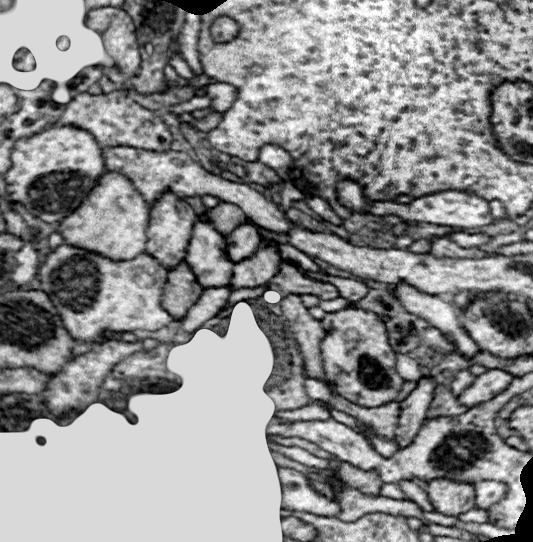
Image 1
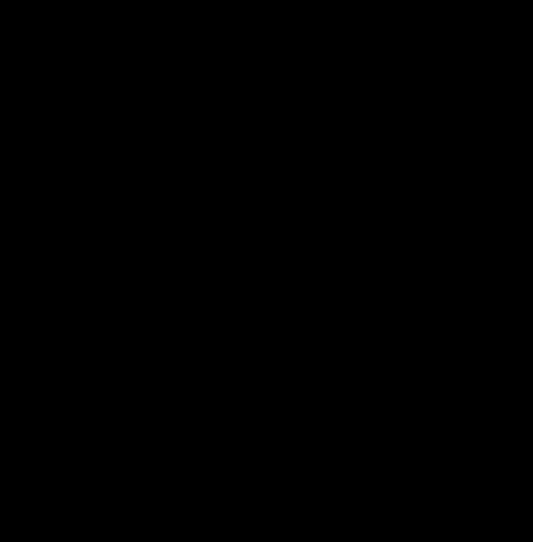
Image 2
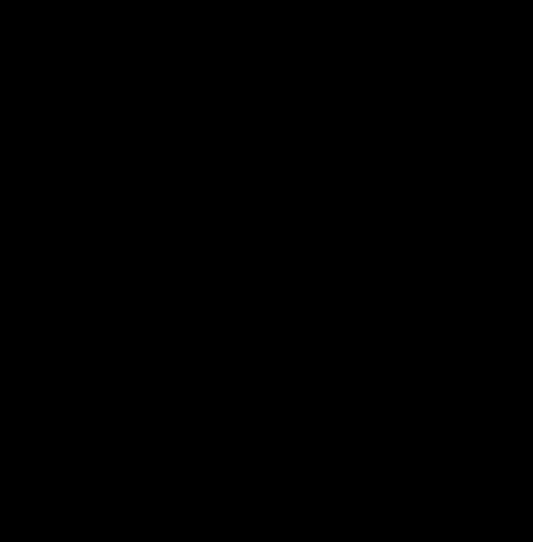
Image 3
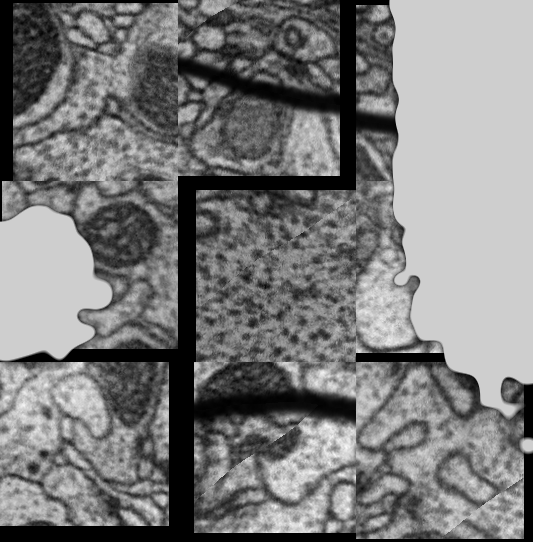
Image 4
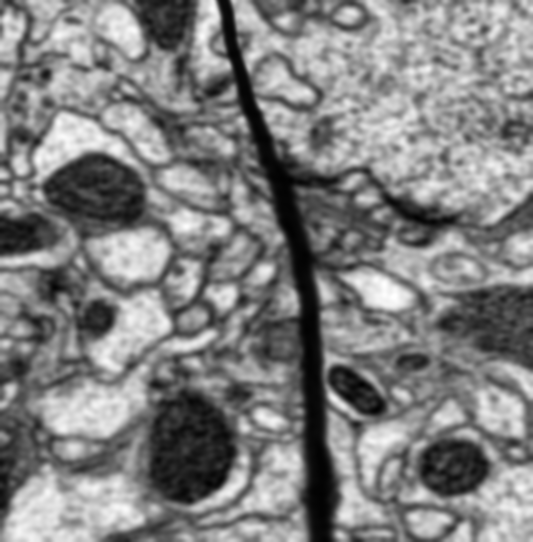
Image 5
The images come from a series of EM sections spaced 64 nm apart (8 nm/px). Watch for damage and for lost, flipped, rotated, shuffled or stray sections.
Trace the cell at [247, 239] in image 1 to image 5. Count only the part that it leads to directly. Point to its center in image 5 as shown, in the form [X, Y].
[257, 284]

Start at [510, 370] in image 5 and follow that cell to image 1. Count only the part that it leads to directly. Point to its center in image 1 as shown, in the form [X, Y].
[505, 327]

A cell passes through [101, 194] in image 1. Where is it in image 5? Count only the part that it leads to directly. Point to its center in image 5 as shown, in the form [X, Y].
[126, 259]

